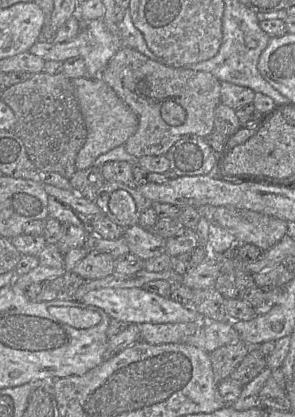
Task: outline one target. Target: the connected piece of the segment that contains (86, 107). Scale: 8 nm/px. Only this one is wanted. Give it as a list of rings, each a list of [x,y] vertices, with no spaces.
[[[80,77],[72,79],[72,84],[87,126],[87,139],[75,162],[77,170],[84,170],[94,166],[94,161],[100,155],[115,147],[124,146],[137,131],[139,120],[134,111],[101,78]]]

